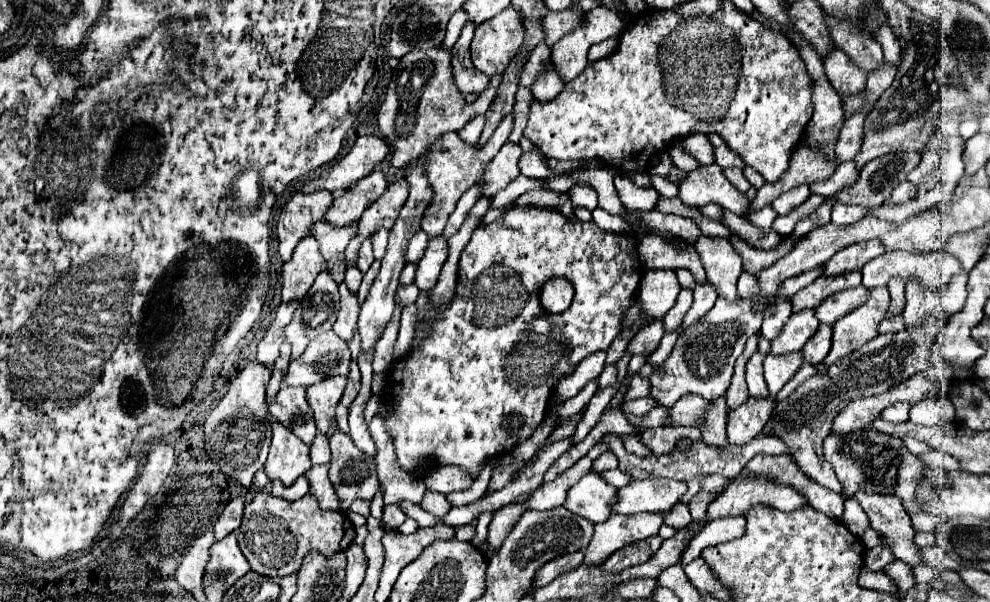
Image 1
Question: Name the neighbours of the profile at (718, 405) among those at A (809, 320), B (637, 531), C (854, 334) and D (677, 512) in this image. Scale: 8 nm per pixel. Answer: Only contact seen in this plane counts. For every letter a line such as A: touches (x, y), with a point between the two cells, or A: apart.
A: apart
B: apart
C: apart
D: apart

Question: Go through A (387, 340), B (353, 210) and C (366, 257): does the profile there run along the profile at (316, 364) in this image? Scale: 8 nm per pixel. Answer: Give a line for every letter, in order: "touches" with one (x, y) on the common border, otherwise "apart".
A: apart
B: apart
C: apart

